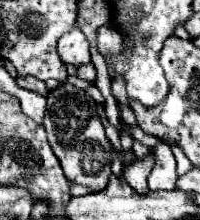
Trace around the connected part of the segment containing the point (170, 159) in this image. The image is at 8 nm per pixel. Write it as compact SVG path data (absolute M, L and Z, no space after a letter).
M159 143L157 147L153 147L153 155L155 155L155 167L147 179L149 189L151 191L159 191L159 189L173 191L179 175L175 171L175 157L173 157L169 145Z

